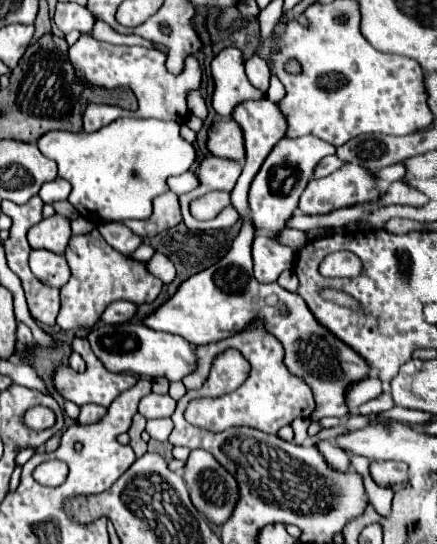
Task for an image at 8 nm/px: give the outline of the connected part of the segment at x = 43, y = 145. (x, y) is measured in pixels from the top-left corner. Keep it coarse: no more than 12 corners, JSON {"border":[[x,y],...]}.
{"border":[[116,119],[38,149],[94,221],[148,219],[196,161],[178,123]]}

